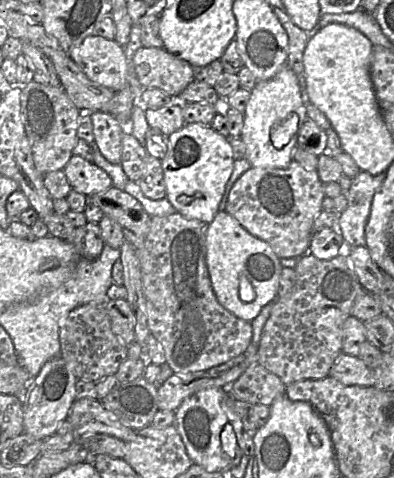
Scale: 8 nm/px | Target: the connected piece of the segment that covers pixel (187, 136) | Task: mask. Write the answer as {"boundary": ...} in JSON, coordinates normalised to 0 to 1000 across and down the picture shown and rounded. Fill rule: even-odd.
{"boundary":[[[470,259],[429,282],[424,320],[409,333],[421,412],[457,448],[530,469],[556,441],[594,337],[579,287],[553,278],[533,262]]]}

